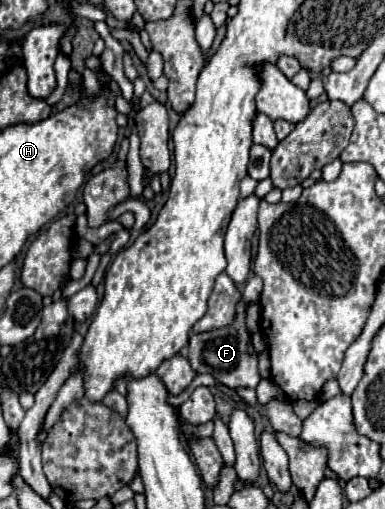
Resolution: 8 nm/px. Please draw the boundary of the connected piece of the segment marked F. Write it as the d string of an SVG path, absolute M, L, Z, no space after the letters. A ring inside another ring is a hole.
M239 300L235 318L229 326L193 334L189 338L189 362L191 362L193 370L197 370L199 374L203 374L203 372L213 374L221 384L225 384L229 388L255 388L261 380L259 370L257 370L257 354L249 352L251 334L245 324L245 308L247 308L245 300Z

